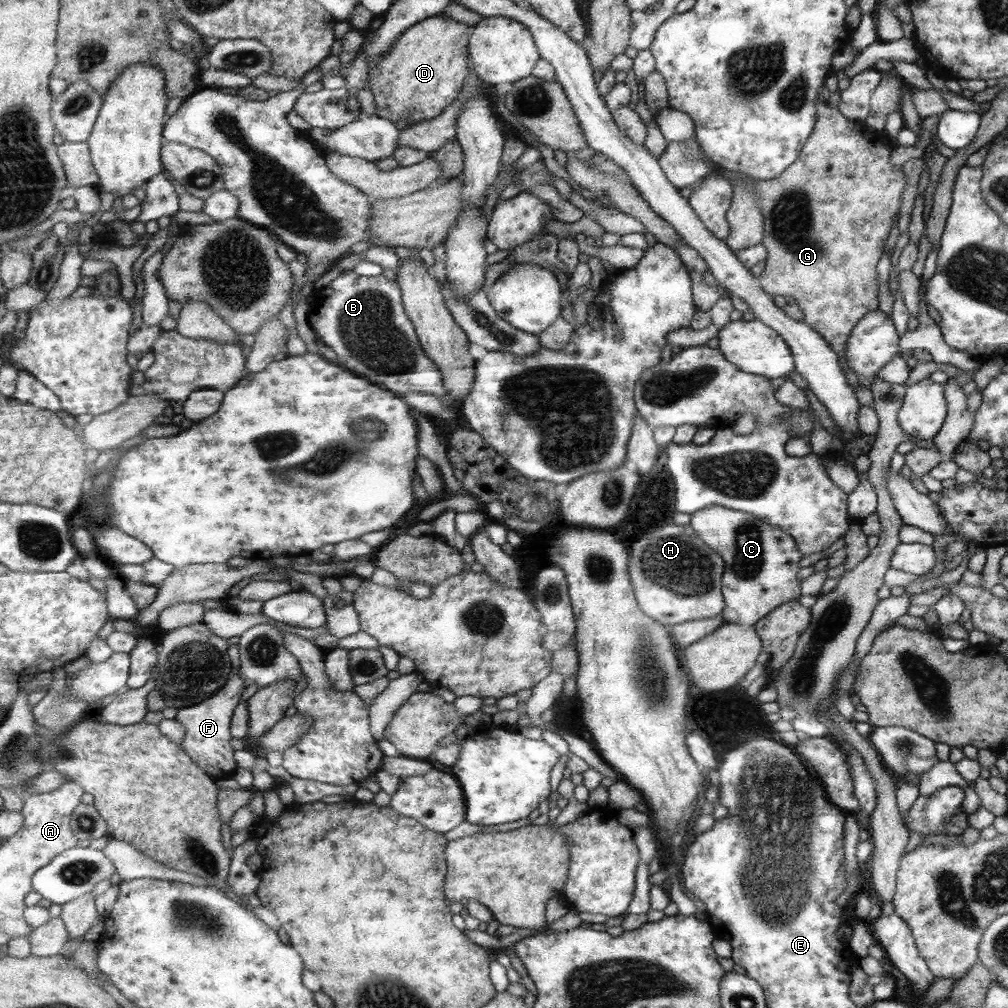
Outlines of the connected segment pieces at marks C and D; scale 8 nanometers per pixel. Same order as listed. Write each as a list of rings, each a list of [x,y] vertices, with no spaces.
[[[721,506],[696,511],[691,515],[689,526],[706,545],[709,544],[715,552],[719,552],[719,556],[723,556],[725,571],[722,574],[721,593],[725,606],[721,615],[724,622],[744,628],[753,626],[780,604],[797,601],[802,595],[797,580],[802,554],[789,533],[773,528],[751,514]]]
[[[438,15],[403,33],[391,53],[369,70],[368,89],[374,96],[377,114],[394,120],[402,132],[423,119],[441,115],[455,103],[473,68],[469,52],[472,32],[473,26]]]

